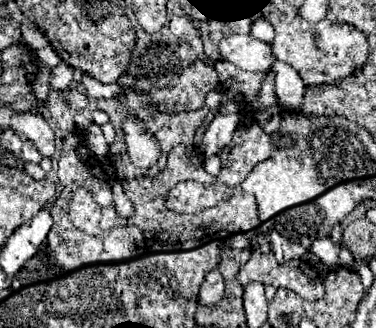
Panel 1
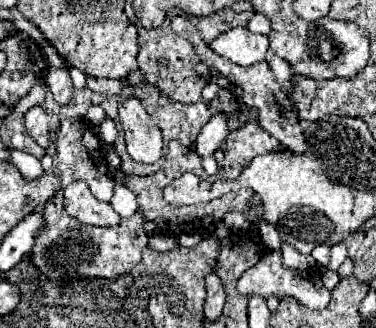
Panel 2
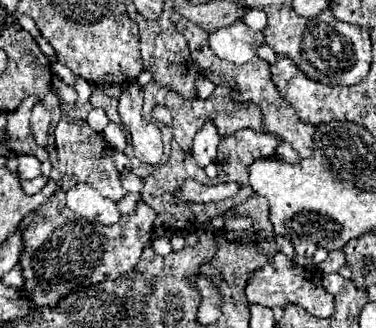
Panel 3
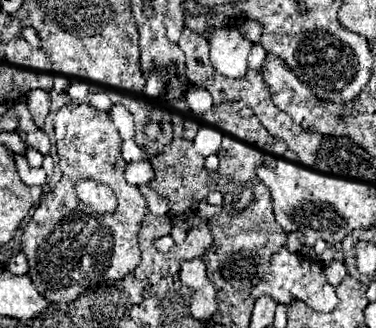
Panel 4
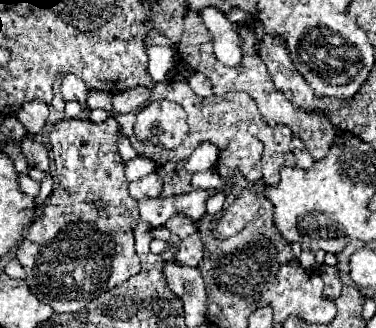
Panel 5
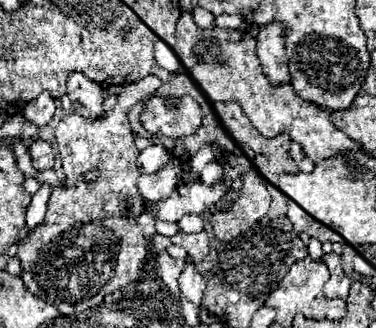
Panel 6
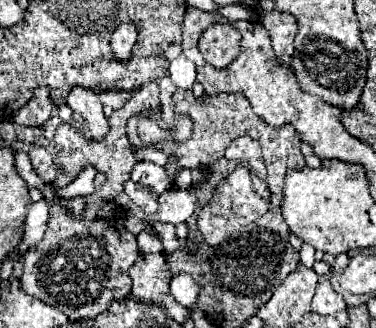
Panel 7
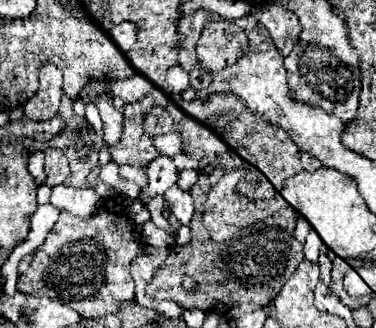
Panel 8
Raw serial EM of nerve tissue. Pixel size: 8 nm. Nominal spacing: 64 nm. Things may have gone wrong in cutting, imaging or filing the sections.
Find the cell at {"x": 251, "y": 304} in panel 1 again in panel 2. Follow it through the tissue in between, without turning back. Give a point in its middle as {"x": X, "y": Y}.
{"x": 260, "y": 316}

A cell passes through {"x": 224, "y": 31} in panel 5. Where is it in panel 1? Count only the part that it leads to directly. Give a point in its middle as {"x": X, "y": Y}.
{"x": 247, "y": 52}

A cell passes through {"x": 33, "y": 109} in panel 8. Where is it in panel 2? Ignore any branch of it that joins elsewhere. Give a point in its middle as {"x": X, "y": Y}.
{"x": 37, "y": 121}

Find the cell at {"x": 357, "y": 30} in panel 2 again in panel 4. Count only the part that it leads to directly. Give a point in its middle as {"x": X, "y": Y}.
{"x": 307, "y": 33}

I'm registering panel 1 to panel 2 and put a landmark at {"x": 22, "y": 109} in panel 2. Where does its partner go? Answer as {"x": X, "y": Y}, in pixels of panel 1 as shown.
{"x": 24, "y": 114}

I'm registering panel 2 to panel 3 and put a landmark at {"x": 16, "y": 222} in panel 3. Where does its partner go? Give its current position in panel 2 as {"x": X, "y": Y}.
{"x": 19, "y": 222}

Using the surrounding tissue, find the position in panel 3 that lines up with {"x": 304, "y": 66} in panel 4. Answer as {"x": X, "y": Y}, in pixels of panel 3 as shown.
{"x": 306, "y": 57}

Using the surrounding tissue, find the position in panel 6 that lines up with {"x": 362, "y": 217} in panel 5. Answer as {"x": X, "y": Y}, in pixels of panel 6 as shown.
{"x": 360, "y": 217}

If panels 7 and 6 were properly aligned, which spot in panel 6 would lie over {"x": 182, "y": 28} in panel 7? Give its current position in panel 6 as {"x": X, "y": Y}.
{"x": 175, "y": 36}

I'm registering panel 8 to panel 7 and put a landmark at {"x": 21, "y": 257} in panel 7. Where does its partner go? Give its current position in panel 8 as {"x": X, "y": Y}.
{"x": 24, "y": 252}

